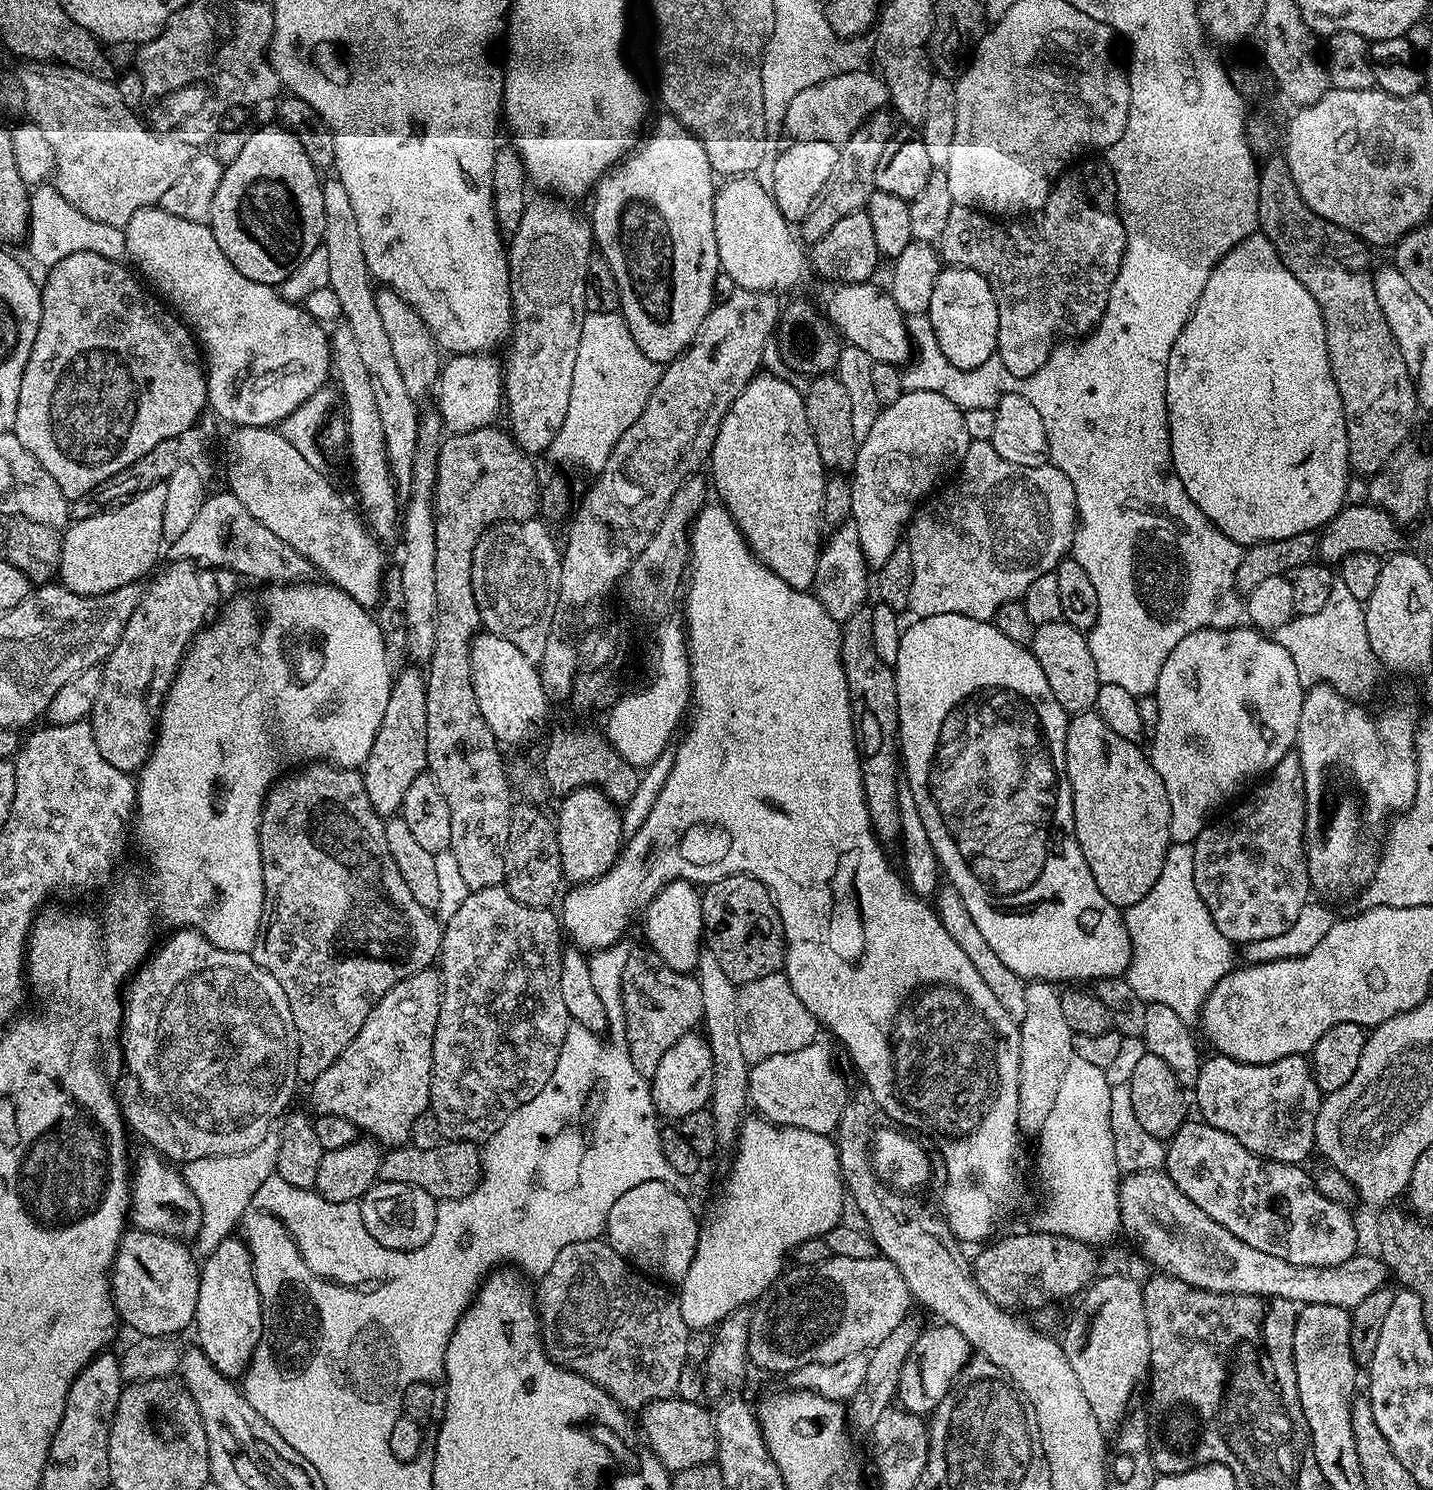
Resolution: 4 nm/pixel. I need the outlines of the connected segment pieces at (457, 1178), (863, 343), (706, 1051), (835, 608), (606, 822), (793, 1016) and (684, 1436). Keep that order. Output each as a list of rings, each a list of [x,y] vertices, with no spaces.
[[[444,1140],[438,1146],[430,1146],[430,1150],[401,1146],[381,1155],[379,1179],[421,1188],[437,1202],[457,1200],[479,1186],[482,1179],[482,1152],[471,1140]]]
[[[832,282],[824,287],[828,288],[821,290],[819,303],[822,308],[824,303],[826,319],[851,347],[866,350],[866,354],[870,354],[870,358],[878,364],[904,366],[909,363],[914,345],[908,335],[905,313],[894,302],[891,291],[884,289],[883,292],[876,282]]]
[[[695,1031],[687,1032],[666,1054],[662,1054],[662,1062],[654,1070],[650,1078],[652,1100],[661,1117],[669,1116],[669,1121],[676,1122],[699,1108],[708,1108],[712,1098],[714,1082],[714,1062],[710,1054],[710,1046],[703,1035]]]
[[[849,518],[847,522],[836,527],[829,536],[832,537],[829,540],[827,537],[823,541],[820,550],[811,591],[816,601],[826,610],[826,614],[830,614],[830,618],[843,622],[852,617],[859,608],[865,607],[867,600],[864,599],[867,598],[868,592],[870,596],[870,565],[864,559],[855,520]]]
[[[575,788],[567,793],[560,804],[560,813],[555,813],[558,854],[562,858],[563,879],[573,885],[597,880],[612,868],[625,843],[621,809],[612,803],[600,788]]]
[[[783,971],[766,974],[757,981],[738,988],[738,1042],[749,1062],[764,1060],[774,1054],[790,1054],[810,1046],[816,1039],[816,1019],[806,1010],[802,998],[794,994]]]
[[[673,1398],[652,1400],[639,1409],[639,1435],[646,1447],[658,1457],[662,1466],[667,1468],[669,1473],[675,1474],[699,1464],[710,1464],[717,1459],[714,1416],[703,1406],[704,1404],[700,1402]]]

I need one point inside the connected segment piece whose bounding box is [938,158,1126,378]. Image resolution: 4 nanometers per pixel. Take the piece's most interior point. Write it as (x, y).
(1050, 273)

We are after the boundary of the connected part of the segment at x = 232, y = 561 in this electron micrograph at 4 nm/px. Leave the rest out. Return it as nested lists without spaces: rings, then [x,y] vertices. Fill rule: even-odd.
[[[227,490],[205,495],[202,510],[194,517],[194,523],[184,531],[182,538],[171,541],[170,554],[172,560],[190,560],[201,566],[213,570],[229,568],[240,576],[253,576],[260,582],[271,584],[298,584],[313,579],[314,569],[312,563],[298,550],[293,550],[282,542],[242,502],[238,502],[236,495]]]

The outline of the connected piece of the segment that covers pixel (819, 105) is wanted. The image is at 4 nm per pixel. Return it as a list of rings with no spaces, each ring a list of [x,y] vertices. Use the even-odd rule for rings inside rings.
[[[868,70],[843,72],[802,90],[802,94],[796,95],[786,110],[783,131],[788,131],[793,141],[830,142],[837,146],[843,144],[868,117],[889,103],[888,88],[883,79],[876,74],[871,76],[870,73]]]

